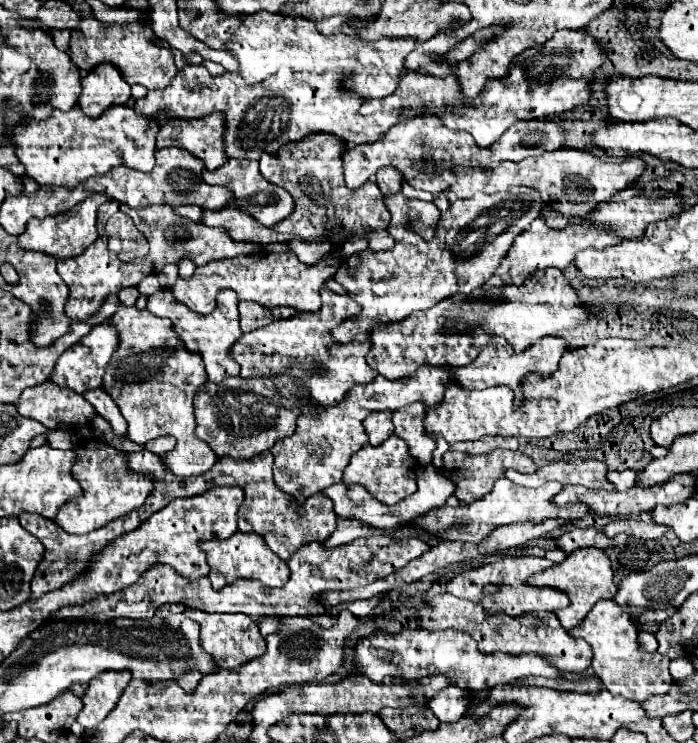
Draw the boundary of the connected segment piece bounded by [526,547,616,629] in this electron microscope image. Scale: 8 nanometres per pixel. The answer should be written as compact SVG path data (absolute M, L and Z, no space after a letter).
M596 547L574 551L562 563L556 563L552 567L548 567L546 571L530 575L526 579L526 583L528 585L538 585L538 587L556 587L558 591L564 591L568 595L570 605L566 609L556 611L556 617L558 617L558 621L562 623L564 629L572 629L572 627L580 625L584 621L584 617L588 615L588 611L594 607L596 601L610 599L616 593L616 585L612 581L610 559L602 549L596 549Z

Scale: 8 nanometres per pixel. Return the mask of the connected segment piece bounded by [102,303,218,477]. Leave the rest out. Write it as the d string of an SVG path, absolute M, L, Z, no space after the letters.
M120 303L112 315L112 327L118 333L118 349L106 367L102 387L120 407L120 413L128 423L128 437L138 445L146 445L156 437L172 435L176 447L164 455L164 465L180 477L206 473L218 457L212 455L210 447L194 435L196 423L192 399L206 383L200 355L186 351L184 343L176 339L168 319L156 317L146 309L140 311Z

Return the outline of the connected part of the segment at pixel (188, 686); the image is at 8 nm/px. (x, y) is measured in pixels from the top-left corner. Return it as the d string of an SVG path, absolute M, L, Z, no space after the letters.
M186 671L186 673L178 679L178 683L180 683L180 687L182 687L184 691L192 693L192 691L196 689L196 685L200 683L200 677L202 677L202 673L192 673L192 671Z

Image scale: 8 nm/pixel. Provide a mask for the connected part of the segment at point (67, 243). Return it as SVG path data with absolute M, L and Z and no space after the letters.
M92 195L86 201L82 201L78 207L72 207L72 211L68 211L64 215L54 215L54 217L48 217L48 219L30 219L26 231L18 237L20 247L42 251L42 253L52 255L56 259L78 257L98 237L98 233L96 233L96 211L102 203L106 203L104 195Z

